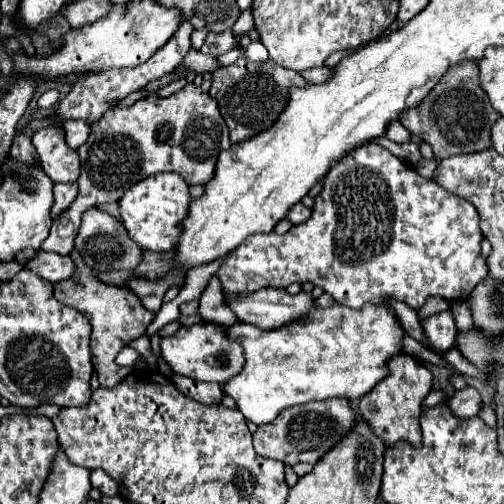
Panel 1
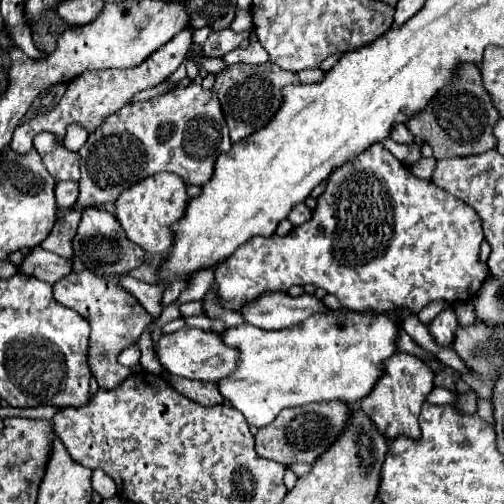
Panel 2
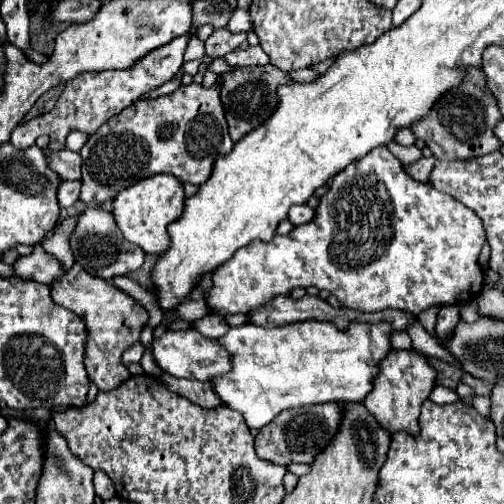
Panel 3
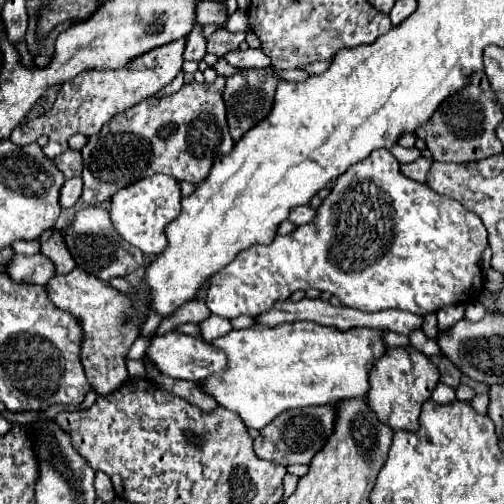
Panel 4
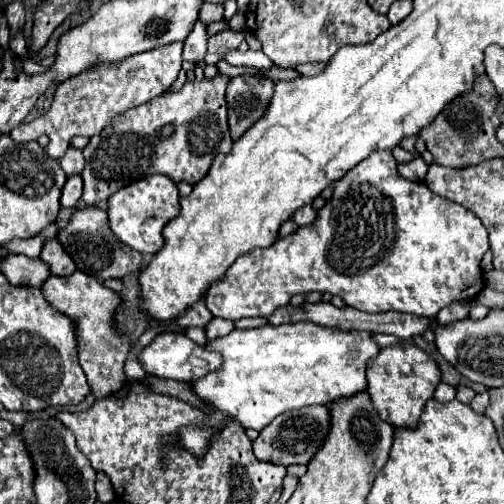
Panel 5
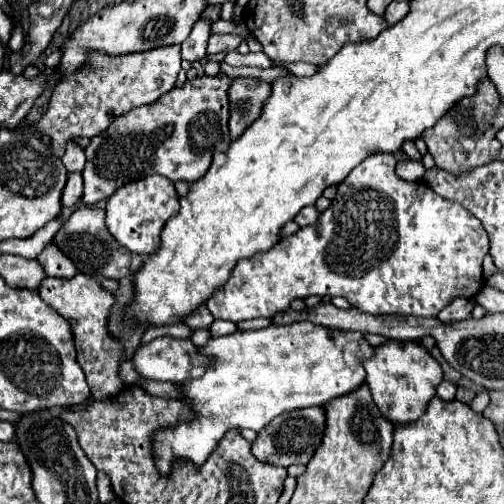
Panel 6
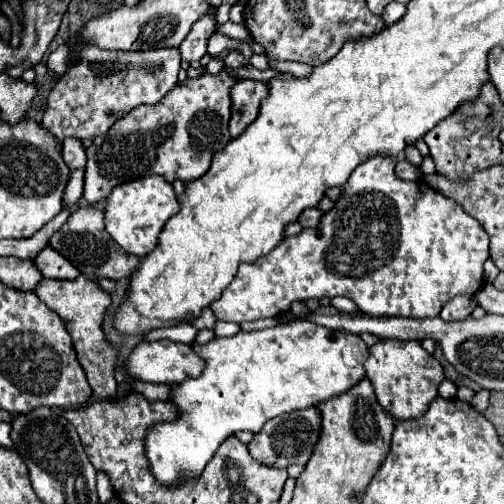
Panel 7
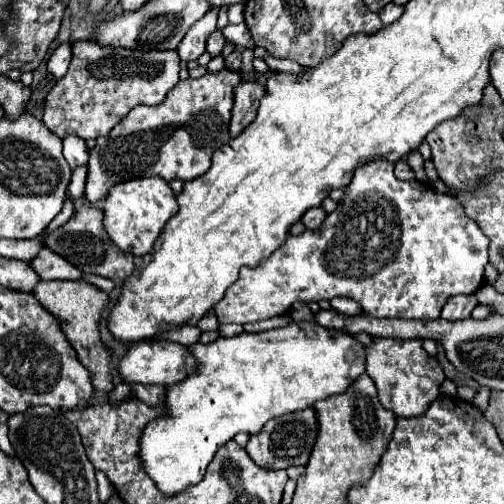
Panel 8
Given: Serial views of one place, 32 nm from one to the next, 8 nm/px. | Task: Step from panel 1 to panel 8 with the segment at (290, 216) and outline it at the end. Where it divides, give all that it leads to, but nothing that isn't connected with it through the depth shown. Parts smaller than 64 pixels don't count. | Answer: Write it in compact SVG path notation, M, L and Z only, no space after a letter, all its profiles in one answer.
M310 208L308 212L304 212L304 216L302 216L300 220L302 220L302 224L304 224L306 228L316 230L316 228L320 228L320 224L324 222L324 218L326 218L326 212L324 212L322 208Z

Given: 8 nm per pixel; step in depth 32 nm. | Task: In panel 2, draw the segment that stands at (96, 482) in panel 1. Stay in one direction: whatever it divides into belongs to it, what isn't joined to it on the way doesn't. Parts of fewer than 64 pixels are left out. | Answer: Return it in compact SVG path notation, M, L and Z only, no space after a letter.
M94 470L92 472L92 486L102 498L116 496L116 484L104 470Z

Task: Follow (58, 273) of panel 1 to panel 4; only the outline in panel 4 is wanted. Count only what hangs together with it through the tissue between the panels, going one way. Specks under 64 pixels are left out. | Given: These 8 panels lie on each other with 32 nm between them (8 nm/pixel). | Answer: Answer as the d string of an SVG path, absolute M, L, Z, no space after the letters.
M40 252L34 256L20 256L16 254L8 264L8 276L16 282L28 284L48 284L52 276L56 276L56 266L50 258L42 256Z

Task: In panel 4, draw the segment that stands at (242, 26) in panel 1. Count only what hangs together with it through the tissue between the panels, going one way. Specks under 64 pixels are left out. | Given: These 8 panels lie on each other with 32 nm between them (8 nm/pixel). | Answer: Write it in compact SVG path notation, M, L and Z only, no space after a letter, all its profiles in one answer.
M236 10L236 12L230 16L230 20L228 20L226 28L228 28L230 32L248 32L248 30L250 30L248 14L246 14L246 12L242 12L242 10Z

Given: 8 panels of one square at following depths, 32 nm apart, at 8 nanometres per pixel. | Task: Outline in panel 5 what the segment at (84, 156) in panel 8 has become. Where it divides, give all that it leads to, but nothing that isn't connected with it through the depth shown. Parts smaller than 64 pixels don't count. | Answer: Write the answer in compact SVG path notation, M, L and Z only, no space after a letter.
M68 148L66 154L62 158L58 158L60 162L60 168L66 172L66 176L72 176L72 174L80 174L84 170L84 156L78 148Z

